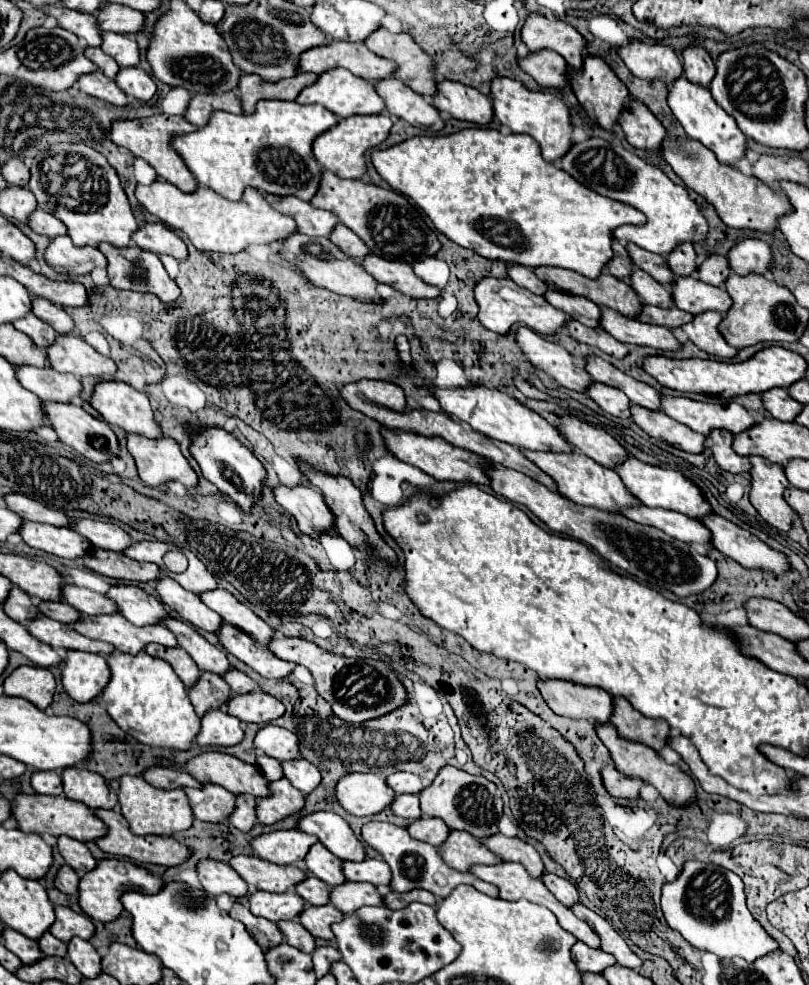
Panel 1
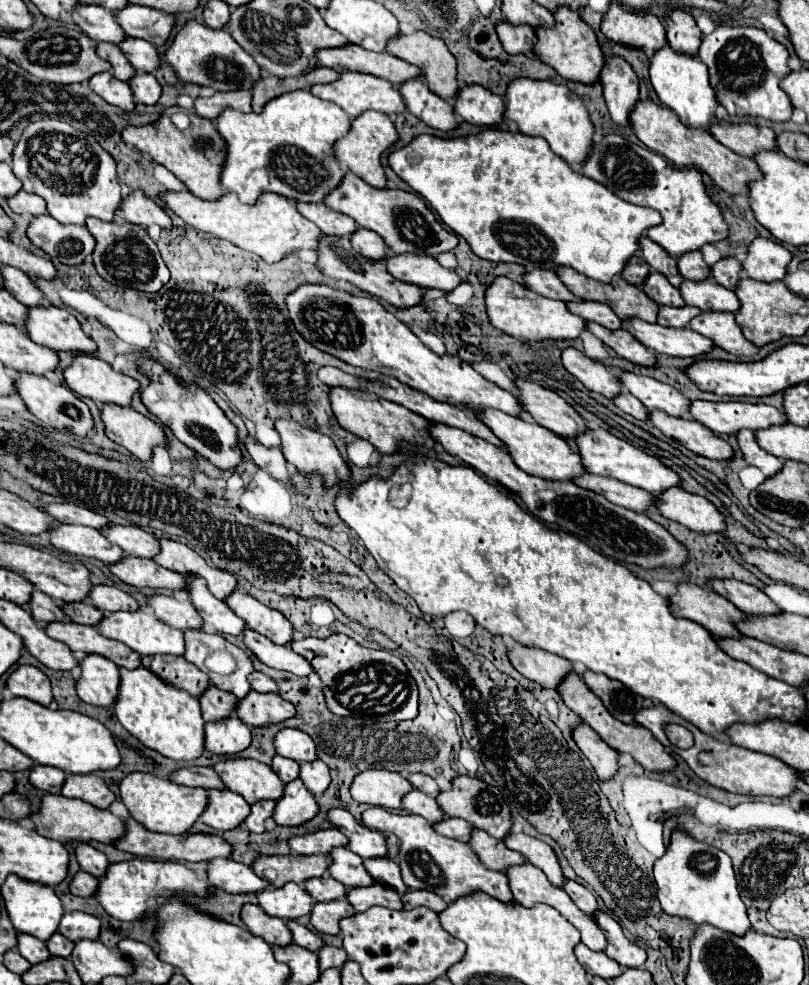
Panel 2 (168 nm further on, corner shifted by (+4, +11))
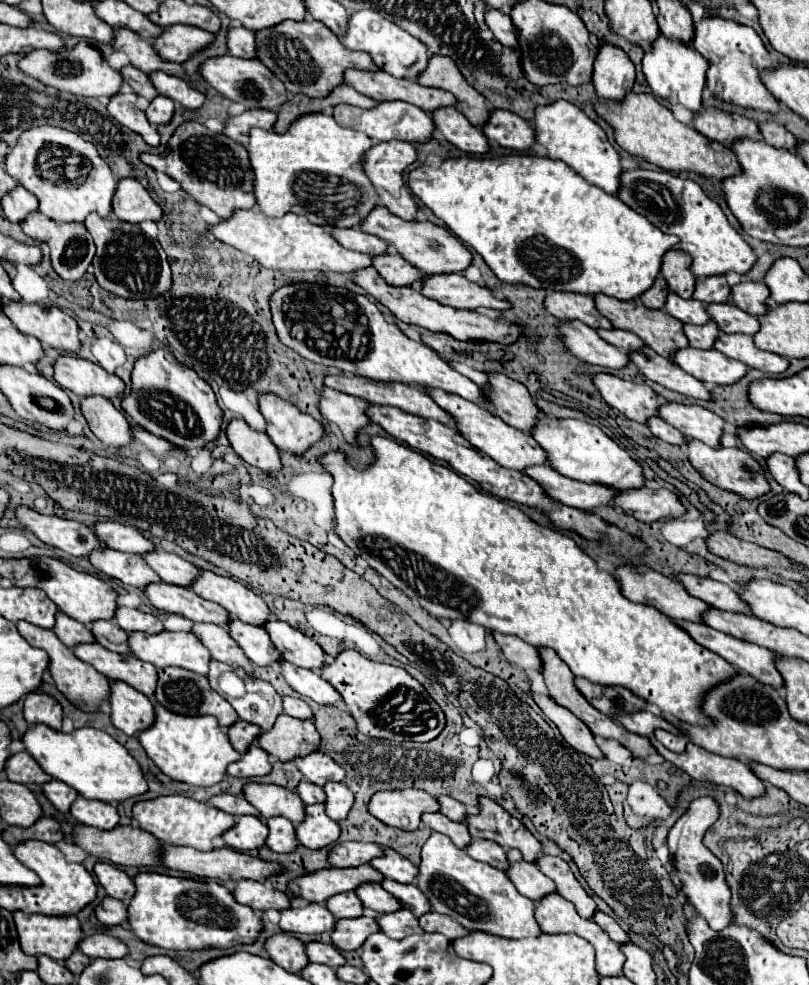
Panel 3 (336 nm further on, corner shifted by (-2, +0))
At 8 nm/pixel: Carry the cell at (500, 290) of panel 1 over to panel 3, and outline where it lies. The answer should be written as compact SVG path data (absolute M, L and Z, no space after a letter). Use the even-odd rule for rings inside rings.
M559 321L559 331L563 335L565 347L581 361L601 365L607 369L623 369L631 363L627 351L619 351L605 343L595 329L585 323L563 323Z

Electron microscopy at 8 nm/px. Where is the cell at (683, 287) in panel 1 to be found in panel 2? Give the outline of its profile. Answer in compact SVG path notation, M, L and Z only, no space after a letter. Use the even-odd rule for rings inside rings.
M713 278L703 282L683 280L679 286L679 292L689 306L697 306L701 310L723 310L723 312L735 312L739 308L739 298L733 290L723 288Z

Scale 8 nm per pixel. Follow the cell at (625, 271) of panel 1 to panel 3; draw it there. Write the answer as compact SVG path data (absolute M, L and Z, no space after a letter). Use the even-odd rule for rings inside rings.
M659 275L659 279L655 279L651 291L645 291L641 295L641 301L645 307L649 309L663 309L665 307L665 301L667 301L667 295L669 295L669 287L667 287L667 281Z

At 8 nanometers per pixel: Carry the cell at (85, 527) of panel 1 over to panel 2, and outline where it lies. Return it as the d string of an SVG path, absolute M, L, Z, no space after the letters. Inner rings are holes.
M109 524L101 530L103 536L109 536L113 544L117 544L123 552L129 556L139 558L153 558L153 552L157 552L157 538L143 532L139 526L121 526L121 524Z

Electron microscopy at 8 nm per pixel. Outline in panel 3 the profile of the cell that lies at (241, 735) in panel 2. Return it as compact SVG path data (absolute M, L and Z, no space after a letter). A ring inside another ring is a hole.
M251 747L251 751L247 751L247 755L241 757L239 763L233 763L227 773L231 777L245 777L245 779L255 779L255 777L263 777L267 773L271 773L271 761L269 755L259 747Z

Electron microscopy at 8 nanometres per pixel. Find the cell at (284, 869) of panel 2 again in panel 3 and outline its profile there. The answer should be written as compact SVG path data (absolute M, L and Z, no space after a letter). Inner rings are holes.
M371 865L353 869L323 869L291 881L291 891L309 903L323 903L337 893L355 891L365 883L381 883L385 877Z

